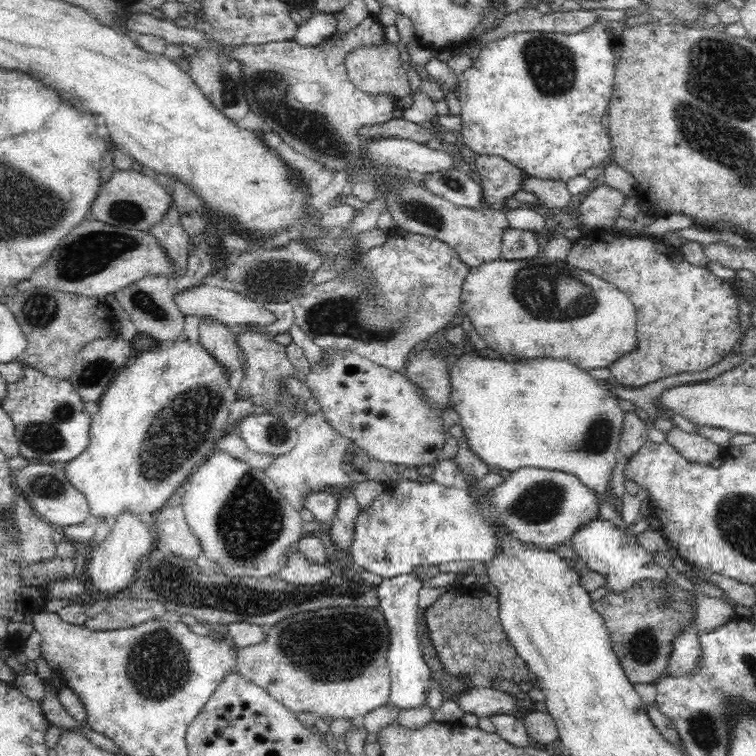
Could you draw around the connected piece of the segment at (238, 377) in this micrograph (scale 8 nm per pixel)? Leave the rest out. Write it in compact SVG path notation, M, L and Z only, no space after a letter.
M209 318L199 324L199 344L206 352L212 354L221 367L229 374L229 382L234 390L240 387L243 380L239 360L241 349L237 346L237 336L231 334L222 323Z

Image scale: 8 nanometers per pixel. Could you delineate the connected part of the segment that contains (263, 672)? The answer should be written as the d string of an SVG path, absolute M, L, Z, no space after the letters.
M346 606L320 609L317 611L300 612L292 614L293 616L280 620L276 627L267 629L266 638L258 644L245 646L237 649L237 670L239 673L262 690L269 693L278 703L285 705L287 709L294 715L302 712L308 712L328 722L329 720L350 719L361 720L368 712L376 710L379 706L389 702L389 694L391 691L391 674L389 671L389 664L386 660L386 652L389 651L389 629L387 628L385 617L382 615L380 609L362 608L361 606Z

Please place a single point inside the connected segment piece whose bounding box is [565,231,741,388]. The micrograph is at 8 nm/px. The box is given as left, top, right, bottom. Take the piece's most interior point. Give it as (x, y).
(687, 318)

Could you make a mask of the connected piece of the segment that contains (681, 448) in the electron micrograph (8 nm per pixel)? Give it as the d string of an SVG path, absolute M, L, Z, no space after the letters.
M672 427L665 442L673 445L687 461L708 464L720 457L721 445L714 444L702 435L682 431L679 427Z

